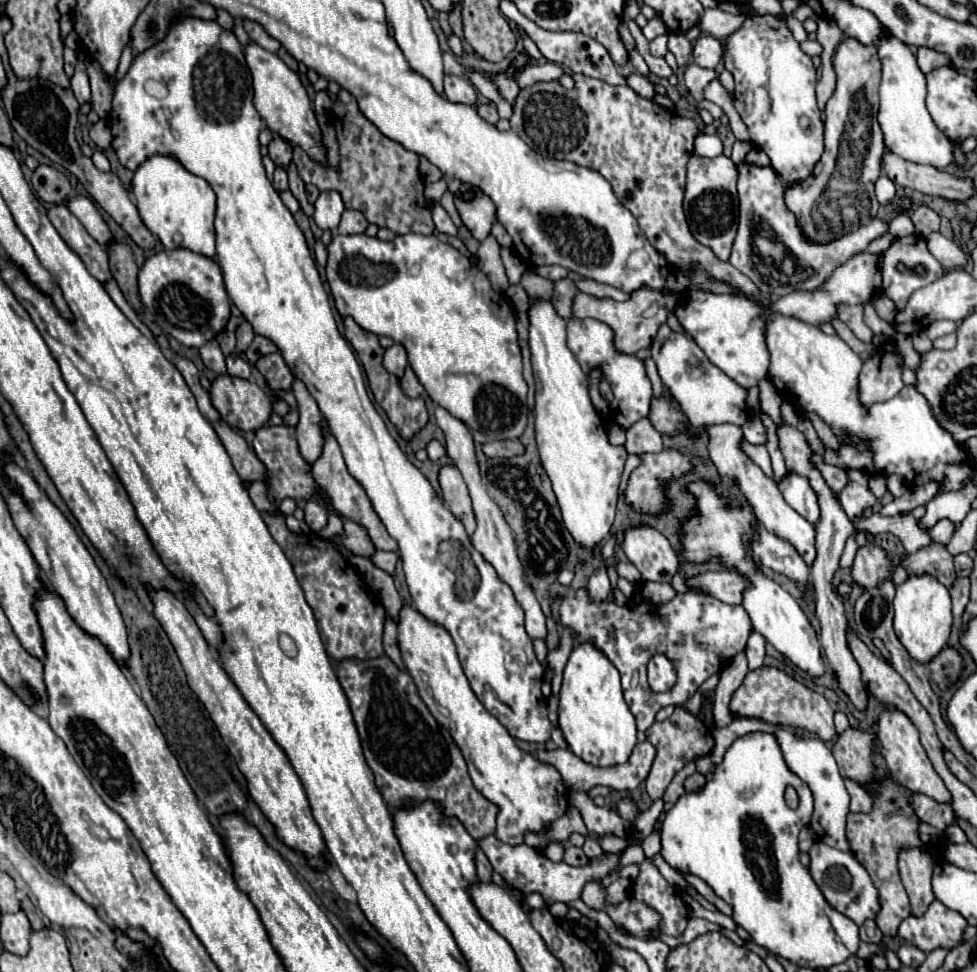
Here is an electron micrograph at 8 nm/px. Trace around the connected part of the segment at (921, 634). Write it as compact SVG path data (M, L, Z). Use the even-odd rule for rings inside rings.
M909 575L905 583L897 585L897 597L895 597L895 633L899 641L905 645L905 649L915 657L919 663L931 661L939 649L947 645L953 615L951 615L951 595L949 589L939 583L933 575Z

